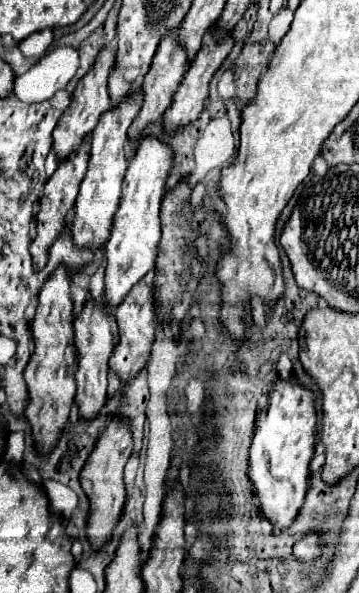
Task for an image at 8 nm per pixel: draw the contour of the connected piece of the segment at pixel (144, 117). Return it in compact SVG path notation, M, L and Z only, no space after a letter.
M170 28L166 32L166 36L162 36L162 42L158 44L158 50L154 54L154 60L152 60L152 66L144 78L144 84L142 84L142 90L144 90L144 104L138 112L138 116L134 118L130 130L128 130L128 136L132 140L132 144L136 146L138 142L138 136L142 132L142 128L148 124L148 122L154 122L158 118L162 118L164 110L170 106L172 102L172 94L176 92L182 76L186 74L188 70L188 56L186 56L186 48L180 46L180 30L178 28Z

